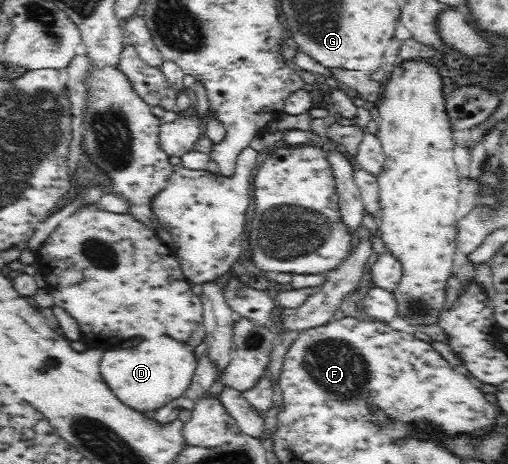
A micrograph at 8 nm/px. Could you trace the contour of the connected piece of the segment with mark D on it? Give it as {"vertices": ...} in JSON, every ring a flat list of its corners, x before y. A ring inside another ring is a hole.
{"vertices":[[157,334,157,338,149,338,149,340,143,336,135,337,139,339,135,347,108,349,107,346,107,349,103,349,101,358,94,369,99,372,102,381,119,402,137,412,145,413,181,396,199,359,196,357,193,346,181,342,181,338,173,338,173,334]]}

